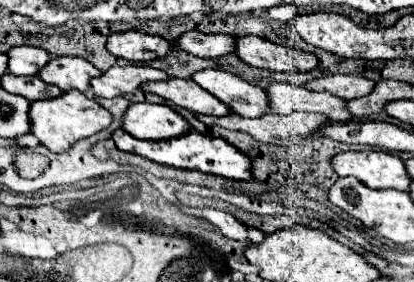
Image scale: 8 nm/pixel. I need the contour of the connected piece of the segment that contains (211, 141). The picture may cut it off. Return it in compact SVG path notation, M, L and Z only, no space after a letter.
M115 131L113 141L115 141L117 149L121 149L121 151L135 153L135 155L147 157L155 163L169 165L175 169L191 169L191 171L211 173L211 175L219 175L219 177L227 177L227 179L235 179L235 181L251 179L251 159L243 151L235 149L235 145L231 145L219 137L191 131L189 135L167 139L167 141L141 141L141 139L127 135L127 131Z

